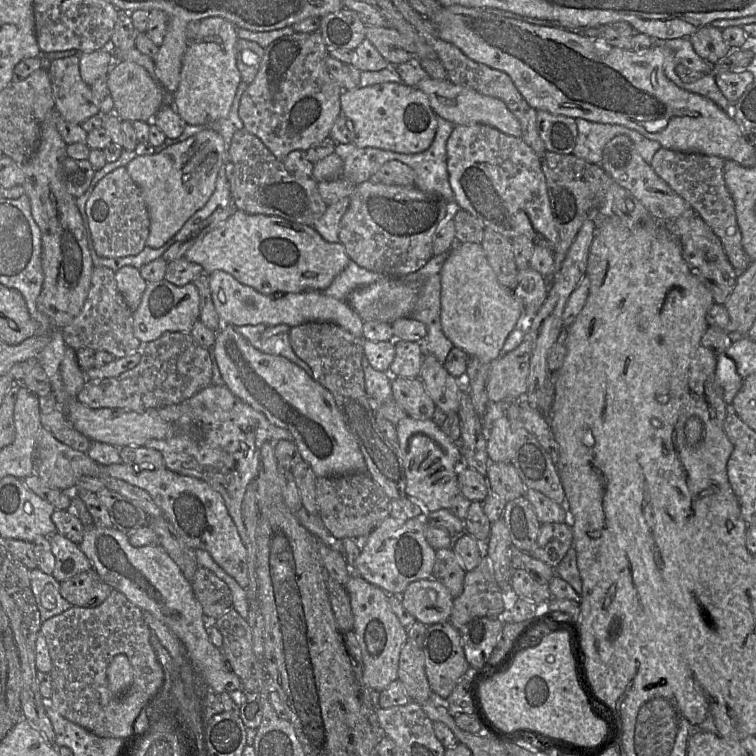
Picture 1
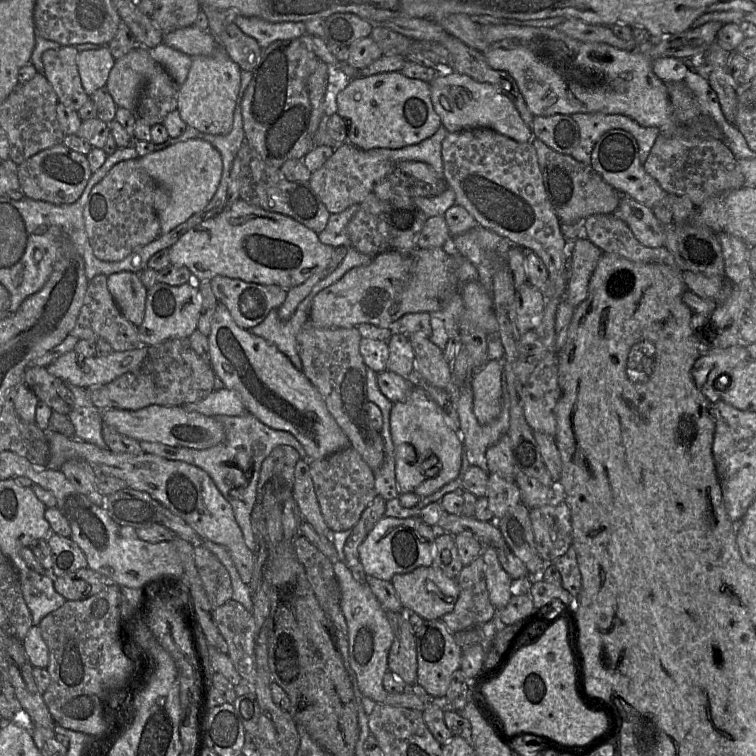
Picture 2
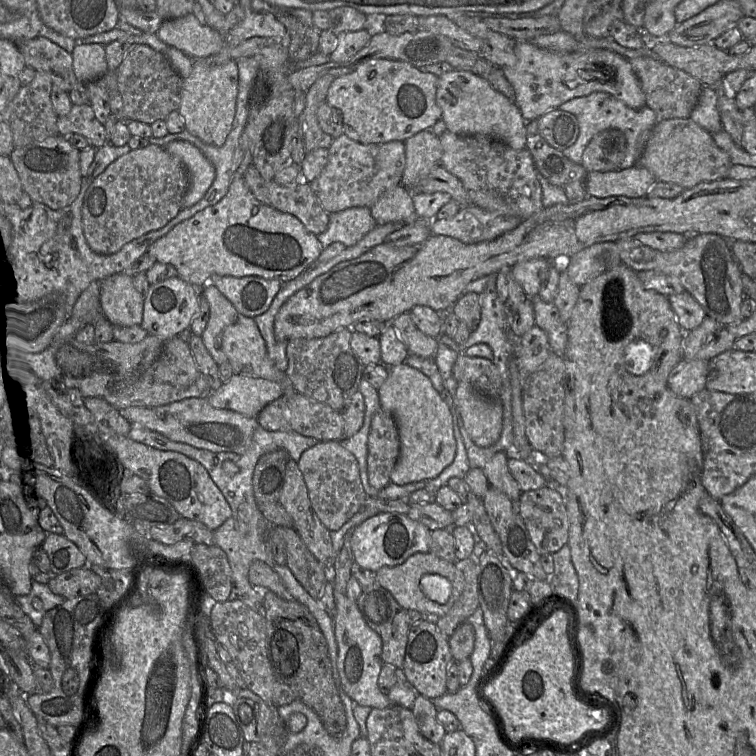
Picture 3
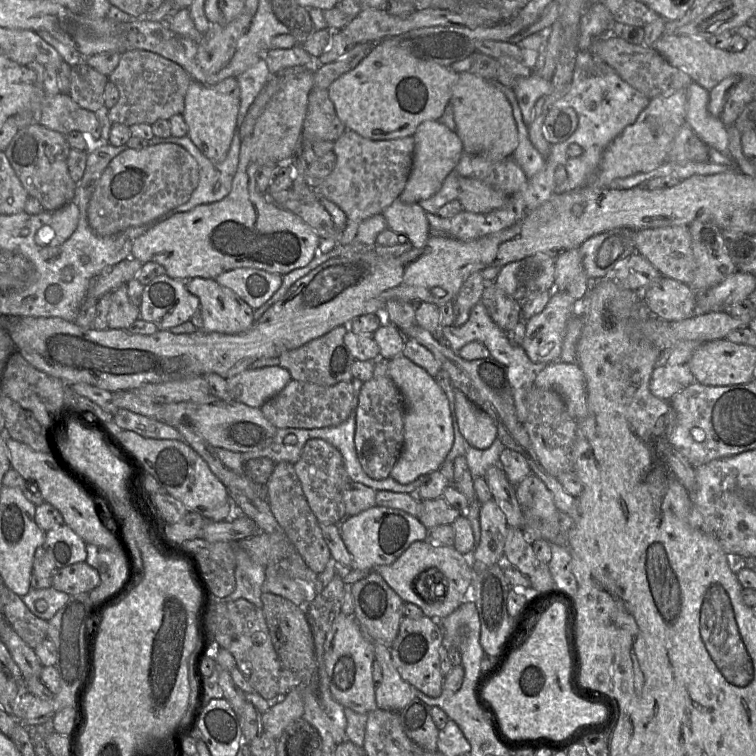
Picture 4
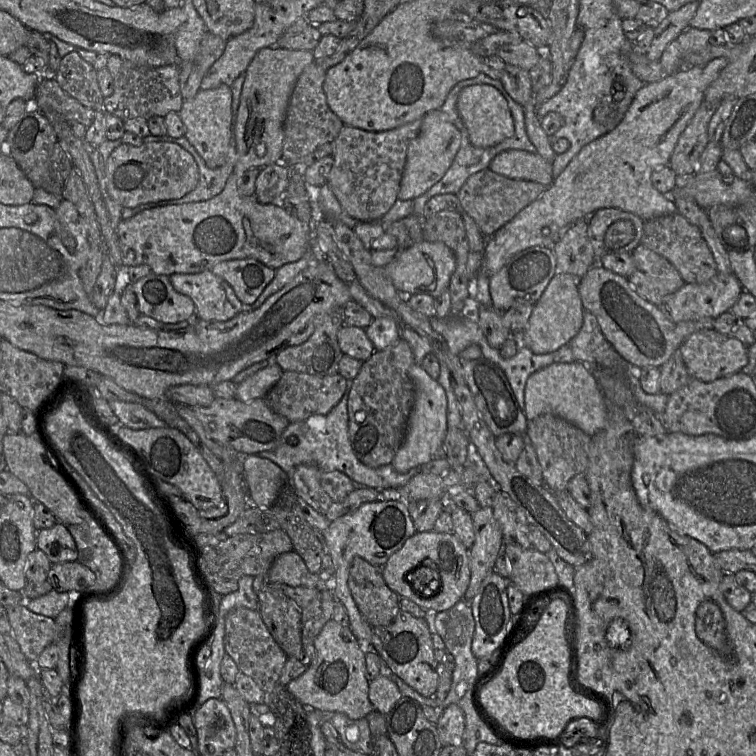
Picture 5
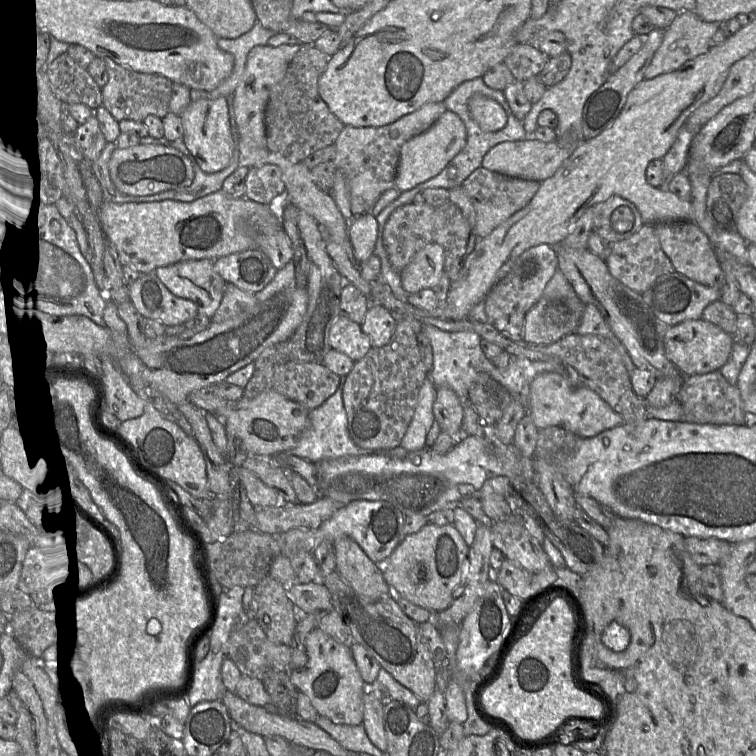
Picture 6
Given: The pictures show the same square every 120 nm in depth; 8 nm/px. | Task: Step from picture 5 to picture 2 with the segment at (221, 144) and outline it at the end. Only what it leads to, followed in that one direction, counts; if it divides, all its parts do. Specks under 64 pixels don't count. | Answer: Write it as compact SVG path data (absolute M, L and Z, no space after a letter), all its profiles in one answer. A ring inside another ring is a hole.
M223 48L211 55L191 57L187 79L179 88L177 111L187 126L212 135L225 135L233 125L241 69Z

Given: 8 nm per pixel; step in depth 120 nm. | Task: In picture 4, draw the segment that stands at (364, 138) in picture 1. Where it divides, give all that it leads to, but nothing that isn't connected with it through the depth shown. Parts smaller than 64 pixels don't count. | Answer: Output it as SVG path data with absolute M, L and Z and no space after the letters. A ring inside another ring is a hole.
M386 38L375 43L355 68L338 77L327 90L346 129L367 139L388 140L413 136L422 122L438 120L458 77L450 67L418 59L394 38Z

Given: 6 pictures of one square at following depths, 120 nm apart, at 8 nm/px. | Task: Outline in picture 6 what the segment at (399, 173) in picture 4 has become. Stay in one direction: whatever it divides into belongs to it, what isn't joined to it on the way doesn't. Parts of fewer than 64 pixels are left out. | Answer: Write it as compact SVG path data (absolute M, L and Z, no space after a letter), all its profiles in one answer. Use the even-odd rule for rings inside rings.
M430 102L388 125L343 127L334 143L336 156L333 162L337 169L342 170L346 176L350 194L350 209L354 216L370 213L381 195L395 186L403 144L428 130L446 110L444 102Z

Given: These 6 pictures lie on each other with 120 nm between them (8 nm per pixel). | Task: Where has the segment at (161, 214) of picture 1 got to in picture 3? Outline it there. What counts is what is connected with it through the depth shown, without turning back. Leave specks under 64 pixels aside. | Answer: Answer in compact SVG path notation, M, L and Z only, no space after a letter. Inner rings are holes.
M173 141L164 147L168 153L178 157L184 164L189 186L182 200L182 209L199 202L211 187L216 173L213 164L196 146L187 141Z

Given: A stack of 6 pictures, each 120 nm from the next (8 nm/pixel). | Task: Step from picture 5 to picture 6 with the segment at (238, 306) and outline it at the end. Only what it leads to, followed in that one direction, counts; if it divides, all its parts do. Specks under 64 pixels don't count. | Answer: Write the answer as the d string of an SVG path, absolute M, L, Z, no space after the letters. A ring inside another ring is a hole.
M188 260L157 268L154 273L175 296L193 301L198 312L212 318L226 282L214 269L214 260Z

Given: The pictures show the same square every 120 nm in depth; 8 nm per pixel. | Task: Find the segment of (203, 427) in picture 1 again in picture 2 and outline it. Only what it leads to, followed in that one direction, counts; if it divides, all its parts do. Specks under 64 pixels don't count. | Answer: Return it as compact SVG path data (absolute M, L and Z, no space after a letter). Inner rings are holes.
M248 412L241 416L213 417L222 423L225 431L225 440L216 446L198 450L147 441L140 442L140 446L146 453L167 460L183 461L207 472L223 497L231 504L235 520L243 533L245 544L253 552L256 534L252 526L252 512L257 504L257 484L262 462L279 445L291 446L298 451L302 460L308 460L307 453L292 434L287 431L272 429Z

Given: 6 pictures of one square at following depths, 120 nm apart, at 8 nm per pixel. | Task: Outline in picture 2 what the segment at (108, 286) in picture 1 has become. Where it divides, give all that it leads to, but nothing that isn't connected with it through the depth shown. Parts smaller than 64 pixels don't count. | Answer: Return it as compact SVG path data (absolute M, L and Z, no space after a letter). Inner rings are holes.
M98 274L88 281L84 302L71 334L78 339L94 342L103 339L111 345L113 351L117 352L133 350L140 346L138 327L120 311L107 287L107 276L104 274Z

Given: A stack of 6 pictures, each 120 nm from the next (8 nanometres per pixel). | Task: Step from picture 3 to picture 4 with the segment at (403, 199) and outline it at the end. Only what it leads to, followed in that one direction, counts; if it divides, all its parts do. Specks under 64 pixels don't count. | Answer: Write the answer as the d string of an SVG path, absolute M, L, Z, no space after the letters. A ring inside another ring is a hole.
M396 198L384 209L387 227L408 238L414 248L425 246L430 238L430 225L426 212L418 203L403 203Z

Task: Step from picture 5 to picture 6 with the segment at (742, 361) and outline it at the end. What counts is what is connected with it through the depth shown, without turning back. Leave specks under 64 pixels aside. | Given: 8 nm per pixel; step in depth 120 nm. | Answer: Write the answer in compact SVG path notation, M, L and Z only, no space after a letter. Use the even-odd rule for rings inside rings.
M703 318L672 325L665 335L666 356L685 376L719 371L728 361L733 344L731 334Z

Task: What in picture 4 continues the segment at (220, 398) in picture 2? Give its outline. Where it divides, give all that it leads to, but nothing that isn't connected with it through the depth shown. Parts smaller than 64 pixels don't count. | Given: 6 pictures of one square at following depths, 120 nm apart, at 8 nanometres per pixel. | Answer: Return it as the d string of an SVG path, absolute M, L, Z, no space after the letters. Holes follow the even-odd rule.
M280 366L248 368L227 379L227 388L222 400L229 404L241 403L261 408L267 400L277 395L291 380L289 372Z

